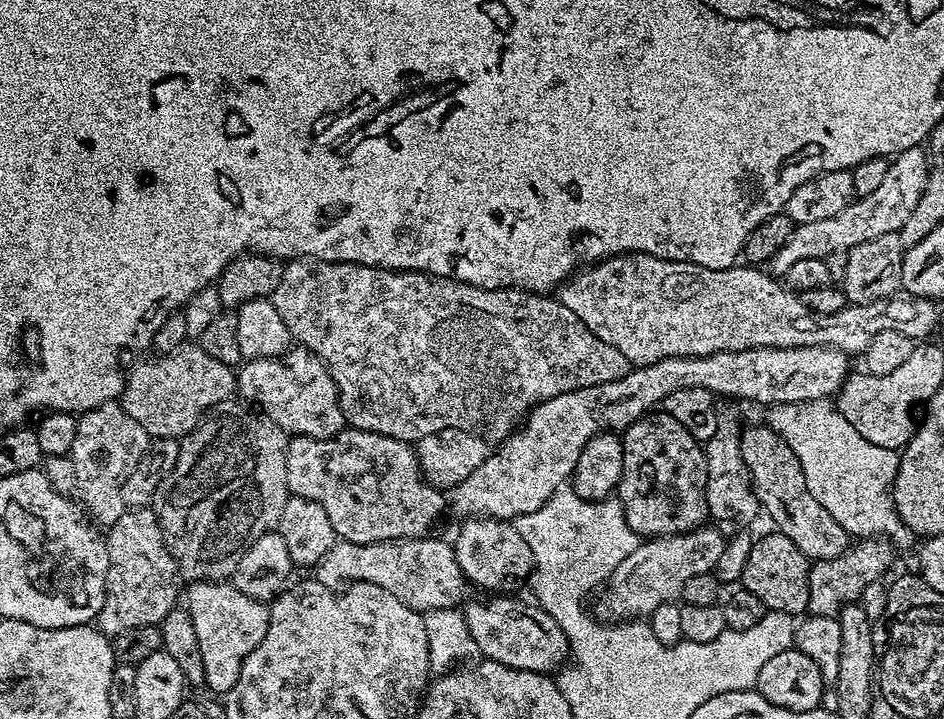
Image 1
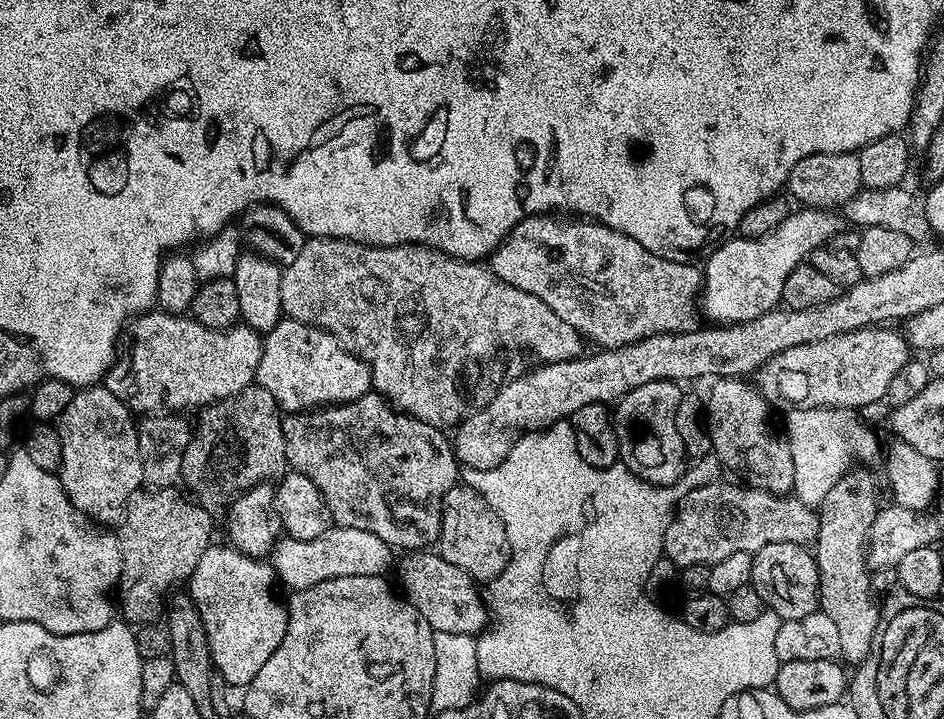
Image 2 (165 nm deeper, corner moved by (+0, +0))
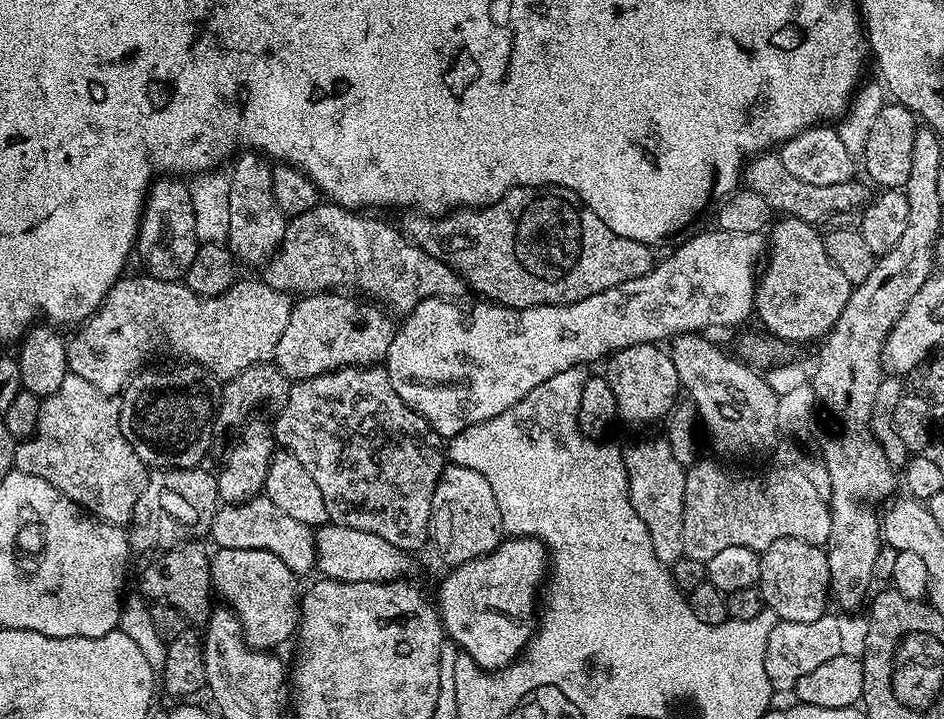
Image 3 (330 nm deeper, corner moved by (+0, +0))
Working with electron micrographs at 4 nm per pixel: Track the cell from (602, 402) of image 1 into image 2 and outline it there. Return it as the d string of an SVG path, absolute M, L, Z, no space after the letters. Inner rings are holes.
M873 326L870 328L859 328L853 332L846 334L838 334L826 338L822 342L810 342L802 346L790 346L790 350L782 350L780 354L774 354L774 358L770 358L763 366L756 369L754 373L754 387L767 398L768 403L773 406L779 404L788 404L789 409L793 408L847 408L849 410L861 410L867 404L876 404L881 399L882 401L888 395L888 387L894 378L894 374L898 374L898 370L902 370L902 366L906 366L906 362L910 359L910 345L899 331L891 332L888 326Z

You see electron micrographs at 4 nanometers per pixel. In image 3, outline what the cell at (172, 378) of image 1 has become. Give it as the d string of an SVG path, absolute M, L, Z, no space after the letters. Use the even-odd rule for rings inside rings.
M139 274L140 276L125 275L123 278L117 280L116 285L108 293L103 304L100 305L100 311L95 312L89 320L85 320L83 324L75 329L76 332L67 341L68 345L68 370L69 373L78 378L86 378L86 382L90 382L90 386L94 386L98 390L102 390L102 394L107 396L119 397L124 391L124 387L131 382L132 377L137 372L141 371L149 363L148 360L155 352L160 352L164 348L164 344L172 352L177 352L177 357L183 358L185 361L193 364L200 364L211 372L213 377L219 378L221 381L227 382L234 379L238 374L242 374L242 370L246 370L255 364L267 364L276 355L276 347L278 346L278 338L282 338L282 330L286 330L286 322L290 322L290 310L294 303L293 297L289 293L270 286L263 278L256 278L256 280L244 280L244 278L237 279L235 284L230 286L230 290L226 290L217 296L200 296L194 290L190 290L187 284L177 282L174 280L159 280L147 274Z

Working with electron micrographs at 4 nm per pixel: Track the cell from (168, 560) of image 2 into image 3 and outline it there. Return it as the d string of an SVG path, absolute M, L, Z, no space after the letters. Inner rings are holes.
M204 466L165 468L149 475L148 484L134 506L127 529L128 543L133 553L159 554L180 544L199 541L211 533L212 520L216 517L221 498L215 475L206 469Z

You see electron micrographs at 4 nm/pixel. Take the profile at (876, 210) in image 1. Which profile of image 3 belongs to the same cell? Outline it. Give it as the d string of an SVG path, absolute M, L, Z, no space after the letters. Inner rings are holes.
M719 230L711 231L700 232L697 236L690 237L685 244L678 245L661 264L659 261L652 271L645 274L645 276L630 278L630 282L610 286L610 290L590 294L590 298L582 298L573 304L539 304L529 308L506 308L503 304L495 302L480 302L484 304L476 304L473 308L459 308L456 305L457 301L452 298L442 296L426 298L422 302L418 302L418 306L414 306L414 310L403 317L404 325L399 325L396 328L394 338L390 342L390 350L386 361L390 386L394 386L394 394L398 394L398 398L402 398L402 402L406 402L406 406L410 406L418 414L422 414L422 418L426 418L428 425L440 437L451 438L470 426L481 424L498 414L502 414L502 410L510 410L510 406L514 406L514 402L518 402L523 396L530 394L530 390L534 390L534 386L542 386L542 382L546 382L546 378L554 378L554 374L562 374L562 370L570 370L577 366L588 366L591 360L601 359L600 361L603 361L611 356L613 352L622 350L626 346L660 344L661 342L671 341L685 332L700 334L708 330L704 328L728 328L731 324L740 324L747 316L751 317L753 315L756 307L756 281L758 279L758 269L766 256L766 236L764 232L730 234Z

